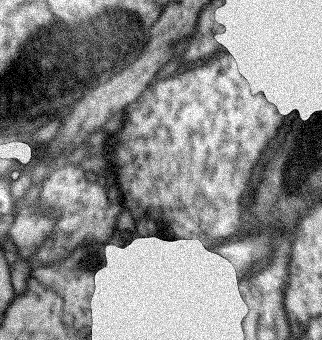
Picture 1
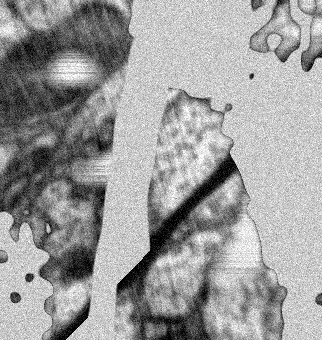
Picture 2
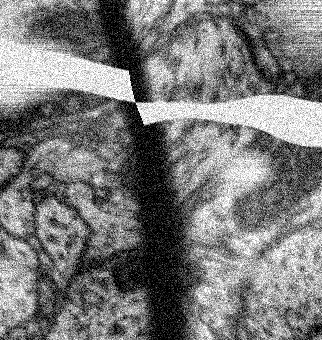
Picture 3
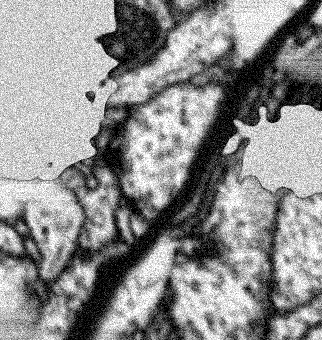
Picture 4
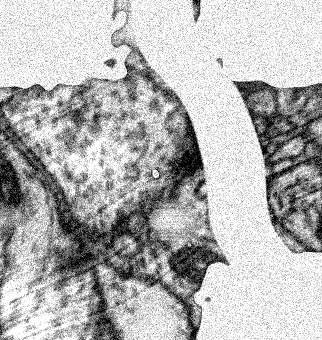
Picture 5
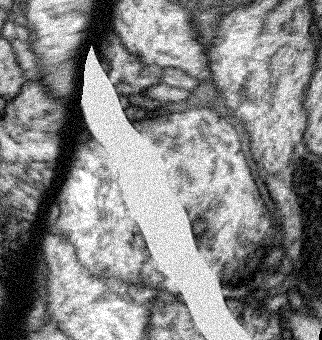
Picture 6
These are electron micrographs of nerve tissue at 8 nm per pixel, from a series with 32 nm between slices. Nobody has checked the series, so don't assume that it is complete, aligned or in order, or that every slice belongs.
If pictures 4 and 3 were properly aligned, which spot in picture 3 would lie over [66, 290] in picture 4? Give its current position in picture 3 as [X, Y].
[81, 287]

